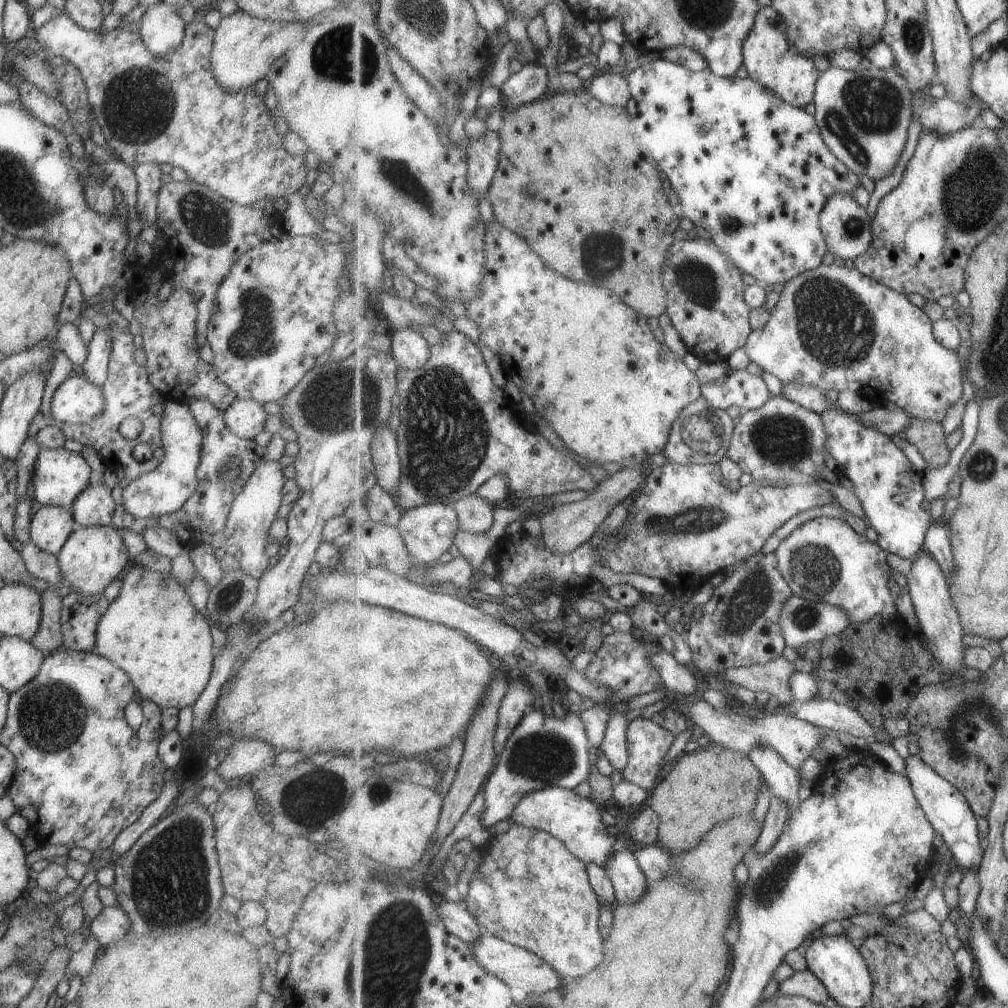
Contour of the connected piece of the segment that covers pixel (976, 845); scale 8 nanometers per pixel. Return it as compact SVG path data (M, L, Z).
M910 755L905 760L913 790L916 792L928 820L936 829L936 833L943 837L945 846L957 860L958 865L964 869L964 873L970 869L979 872L985 850L983 851L981 838L979 838L977 816L969 805L968 798L954 784L935 772L933 767L929 766L920 755Z

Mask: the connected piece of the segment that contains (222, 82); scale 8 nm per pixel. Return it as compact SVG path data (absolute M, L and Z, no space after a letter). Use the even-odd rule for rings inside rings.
M240 9L220 19L214 31L213 44L209 52L211 76L227 94L238 93L252 88L257 80L267 75L269 66L275 58L303 38L302 22L279 22L255 18Z

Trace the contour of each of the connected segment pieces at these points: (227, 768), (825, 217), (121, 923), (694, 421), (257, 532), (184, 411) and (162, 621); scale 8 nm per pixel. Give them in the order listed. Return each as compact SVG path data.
M235 738L226 758L218 764L215 772L229 782L233 778L245 781L255 772L274 765L275 752L267 742L255 738Z
M833 194L829 196L825 210L821 212L821 229L825 234L825 241L828 245L828 252L843 260L852 260L853 262L869 251L873 243L872 222L867 220L867 208L861 206L853 196L849 194Z
M117 904L111 907L103 907L102 911L95 913L89 930L94 941L100 947L117 944L131 928L131 922L127 914Z
M699 398L697 402L687 406L677 418L672 437L665 448L665 465L676 463L681 465L709 465L721 462L728 457L732 442L732 435L737 427L738 420L733 420L725 409L711 408L707 401Z
M263 458L247 482L243 484L241 492L233 498L227 512L225 528L211 535L210 546L213 549L221 548L227 555L235 558L241 572L255 580L261 577L269 565L269 557L264 553L264 547L267 544L268 530L277 516L281 496L283 496L281 487L285 482L286 478L283 477L279 462Z
M165 400L159 422L159 436L163 460L150 472L139 476L123 490L123 507L134 518L147 519L160 515L171 515L189 497L195 495L197 487L196 469L199 464L201 430L189 411L188 404Z
M133 564L118 596L97 622L95 649L131 680L136 692L162 710L192 706L209 681L214 646L205 618L173 578Z

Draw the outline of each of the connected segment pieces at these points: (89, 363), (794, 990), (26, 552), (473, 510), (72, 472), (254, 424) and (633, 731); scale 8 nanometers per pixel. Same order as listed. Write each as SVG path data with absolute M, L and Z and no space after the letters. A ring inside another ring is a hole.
M96 328L93 338L86 346L88 354L82 368L86 380L95 384L97 388L103 387L106 378L107 364L111 352L111 342L109 342L109 332L105 328Z
M796 971L791 978L779 984L777 997L792 995L804 997L815 1003L825 1004L830 995L825 984L811 971Z
M32 541L17 548L25 569L32 572L35 579L47 582L50 586L61 586L55 555L39 550Z
M471 494L461 498L455 505L460 529L473 534L487 532L497 522L497 505Z
M63 447L43 448L37 454L34 469L31 471L29 494L38 506L57 506L69 509L79 492L83 492L89 486L91 471L81 454L69 452Z
M236 398L224 411L223 420L233 435L241 439L253 439L265 429L267 417L255 400Z
M637 717L629 723L628 749L630 761L624 777L642 787L655 788L663 758L671 750L677 736L651 719Z

